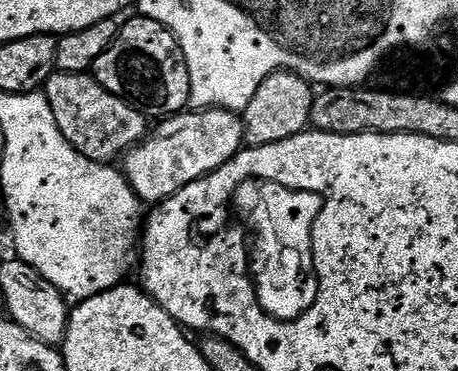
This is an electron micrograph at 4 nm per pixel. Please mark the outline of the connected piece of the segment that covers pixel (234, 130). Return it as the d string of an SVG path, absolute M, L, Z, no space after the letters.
M193 110L158 121L157 126L124 155L123 173L145 204L166 202L175 192L218 170L231 160L245 142L244 121L231 110Z

